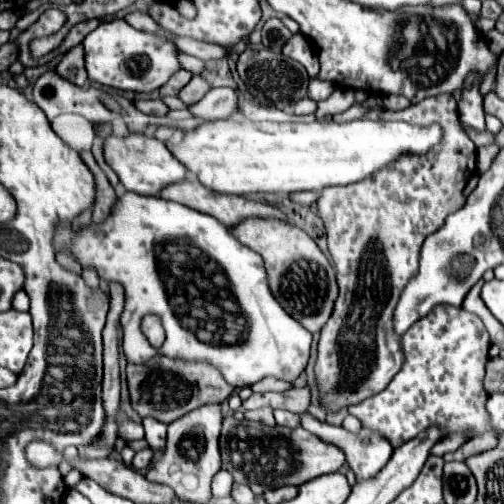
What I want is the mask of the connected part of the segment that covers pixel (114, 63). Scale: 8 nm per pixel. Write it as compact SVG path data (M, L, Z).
M119 18L103 22L93 32L89 32L83 40L83 48L89 80L117 90L153 92L179 70L177 50L173 44L169 44L165 38L139 32Z

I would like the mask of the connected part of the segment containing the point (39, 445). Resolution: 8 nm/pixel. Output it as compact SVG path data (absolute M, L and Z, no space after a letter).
M31 440L25 448L25 458L33 464L33 466L59 466L65 456L63 452L57 452L53 446L49 446L49 442L41 442L41 440Z

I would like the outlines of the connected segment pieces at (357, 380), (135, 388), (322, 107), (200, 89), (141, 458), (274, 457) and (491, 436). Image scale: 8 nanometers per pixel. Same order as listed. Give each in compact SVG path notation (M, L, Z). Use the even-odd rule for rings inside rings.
M451 94L425 98L399 112L385 110L381 118L405 120L409 124L419 124L419 126L437 122L441 124L445 136L443 136L443 144L435 146L425 156L401 156L401 160L393 162L391 166L383 168L371 178L347 186L329 186L321 192L317 208L327 228L329 252L333 256L333 264L337 270L337 284L339 284L339 298L335 302L335 310L329 322L321 330L321 338L317 346L317 362L315 362L319 402L327 414L337 414L343 408L349 408L381 392L401 370L405 356L401 346L401 336L395 334L393 330L393 310L399 302L401 290L405 288L409 278L417 274L419 252L425 238L443 226L449 212L455 212L465 204L463 188L477 170L477 148L459 126L457 102Z
M155 354L149 362L127 364L127 382L131 392L131 404L141 418L153 416L163 424L171 424L183 414L207 404L221 404L233 394L233 386L221 378L221 372L209 362L185 362Z
M337 88L327 100L319 102L319 108L317 108L317 120L327 116L327 114L339 114L339 112L345 112L347 108L351 108L355 104L355 90L349 90L349 88Z
M193 76L193 78L189 80L189 84L183 86L177 96L189 106L189 104L199 102L207 92L209 92L209 84L207 84L201 76Z
M145 448L145 450L137 452L135 458L133 458L133 462L131 462L133 468L135 468L135 470L145 470L145 468L151 464L151 456L153 456L151 448Z
M231 418L231 430L221 436L221 458L223 470L231 472L235 482L247 484L255 494L265 494L265 490L275 490L289 484L301 486L311 478L339 472L345 464L343 450L303 428L271 428L257 422L237 422L235 418ZM227 440L231 440L231 444L227 444Z
M485 432L485 434L473 436L465 446L459 448L459 452L463 454L463 458L469 458L473 454L479 454L479 452L495 448L495 446L497 446L497 434L495 432Z

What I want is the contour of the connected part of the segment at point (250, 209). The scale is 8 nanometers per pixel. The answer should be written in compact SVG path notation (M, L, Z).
M195 178L167 186L161 192L161 198L171 200L171 202L179 202L179 204L189 206L193 210L209 214L209 216L217 218L219 222L223 222L227 228L235 228L237 224L241 224L247 218L275 218L275 220L285 220L287 222L287 216L279 208L275 208L267 202L255 202L255 200L247 200L245 196L235 196L235 194L217 194L217 192L209 190L207 186L201 186L201 182L197 182Z

